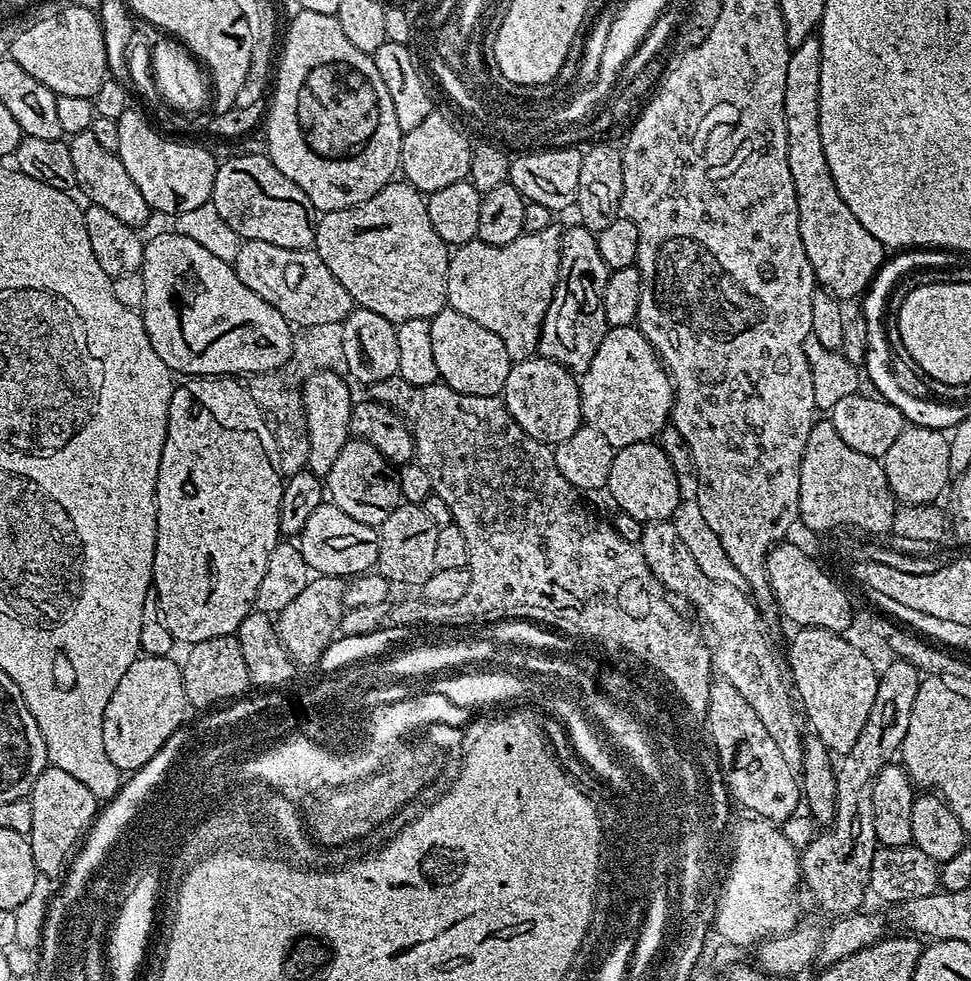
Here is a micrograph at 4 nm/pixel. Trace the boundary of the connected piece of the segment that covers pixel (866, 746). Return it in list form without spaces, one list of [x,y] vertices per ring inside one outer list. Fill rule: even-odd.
[[[893,659],[888,669],[879,673],[878,694],[874,694],[874,706],[870,706],[870,715],[866,718],[866,726],[862,726],[862,734],[845,756],[839,757],[836,770],[836,813],[831,824],[809,842],[800,852],[800,874],[805,889],[812,891],[812,896],[836,918],[843,918],[861,907],[864,895],[869,895],[868,879],[870,878],[870,862],[874,862],[874,854],[878,847],[874,834],[874,782],[886,765],[897,759],[902,738],[906,738],[906,729],[910,727],[910,713],[914,711],[914,698],[918,698],[918,690],[922,673],[910,662]]]

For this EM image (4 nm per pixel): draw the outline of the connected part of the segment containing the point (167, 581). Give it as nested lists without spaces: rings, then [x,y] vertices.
[[[180,382],[172,389],[170,406],[168,407],[168,429],[162,446],[162,458],[158,466],[156,479],[156,545],[154,546],[154,562],[152,563],[152,588],[158,594],[160,613],[164,616],[170,634],[181,645],[191,646],[210,638],[222,638],[233,635],[240,628],[241,622],[253,611],[258,586],[266,574],[266,562],[270,562],[270,550],[281,543],[278,514],[282,502],[284,480],[278,470],[270,464],[265,441],[261,433],[247,428],[227,429],[210,414],[210,410],[202,404],[196,385]]]

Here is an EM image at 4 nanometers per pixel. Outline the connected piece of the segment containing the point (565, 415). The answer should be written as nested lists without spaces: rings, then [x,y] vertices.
[[[539,354],[531,360],[518,360],[513,363],[506,378],[502,399],[514,422],[522,426],[524,433],[549,446],[555,446],[570,438],[570,434],[574,434],[574,430],[582,426],[577,377],[558,362],[545,360]]]

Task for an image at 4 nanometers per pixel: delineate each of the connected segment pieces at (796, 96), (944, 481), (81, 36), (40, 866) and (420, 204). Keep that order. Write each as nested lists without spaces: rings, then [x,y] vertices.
[[[811,35],[788,54],[784,103],[786,158],[790,158],[790,178],[794,178],[794,190],[798,194],[798,230],[817,285],[837,300],[849,302],[868,291],[872,277],[885,263],[886,249],[870,230],[866,230],[866,226],[862,226],[862,222],[858,222],[858,218],[854,218],[854,214],[850,214],[850,206],[842,202],[842,194],[838,194],[838,186],[834,186],[834,174],[830,174],[830,166],[826,166],[822,130],[818,130],[821,82],[822,50],[819,39]]]
[[[906,426],[882,457],[886,482],[900,504],[936,504],[944,491],[949,491],[950,442],[939,428]]]
[[[79,6],[64,8],[57,16],[45,15],[15,40],[10,56],[57,96],[95,97],[110,72],[100,17]]]
[[[51,766],[38,774],[38,782],[34,782],[30,799],[34,810],[30,837],[34,866],[37,872],[59,877],[93,824],[98,813],[98,801],[90,790],[86,790],[86,786],[82,786],[82,782],[78,782],[78,778],[66,774],[66,770]]]
[[[393,179],[374,198],[346,210],[323,213],[316,221],[316,242],[314,250],[326,262],[326,270],[346,286],[353,305],[374,310],[382,318],[401,324],[410,318],[431,320],[443,310],[448,302],[448,257],[449,245],[438,238],[434,222],[430,222],[428,201],[425,193],[403,179]]]

